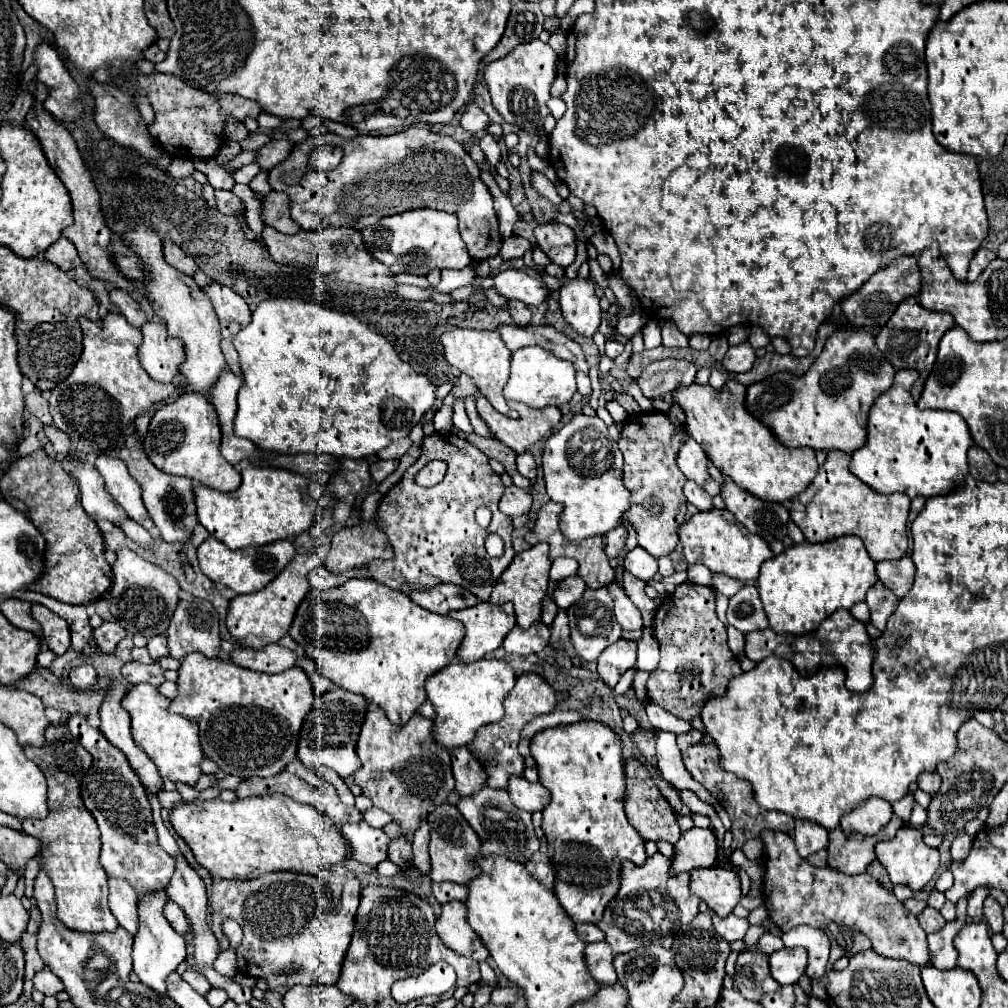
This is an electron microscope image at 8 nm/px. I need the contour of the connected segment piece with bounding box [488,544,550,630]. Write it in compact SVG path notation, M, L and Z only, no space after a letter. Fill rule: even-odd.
M536 544L530 550L518 552L500 576L500 582L496 582L492 594L490 594L490 604L504 604L512 602L516 610L516 624L520 628L530 628L536 620L540 620L540 608L542 608L542 598L548 592L548 570L550 570L550 558L548 558L548 544Z

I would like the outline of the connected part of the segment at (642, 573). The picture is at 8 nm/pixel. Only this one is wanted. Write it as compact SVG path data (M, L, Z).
M636 546L634 550L630 550L628 554L626 554L626 558L624 558L624 568L630 572L630 574L634 574L636 578L640 578L640 580L650 580L650 578L654 578L654 574L658 572L658 562L656 562L656 558L652 556L652 554L648 554L644 548L640 548L640 546Z

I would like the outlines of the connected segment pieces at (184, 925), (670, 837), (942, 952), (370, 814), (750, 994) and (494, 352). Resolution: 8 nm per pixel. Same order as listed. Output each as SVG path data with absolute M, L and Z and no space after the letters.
M168 900L168 904L166 904L166 908L164 908L164 916L166 916L166 920L170 922L170 926L178 932L178 934L186 934L186 932L190 932L190 924L188 924L188 918L186 918L186 914L180 910L180 906L176 906L174 902L170 902Z
M634 758L626 762L626 816L644 840L654 840L654 842L666 840L670 844L676 844L680 838L680 828L674 810L670 808L666 798L658 792L646 768Z
M960 920L948 922L940 932L928 934L928 950L932 958L932 966L936 968L954 968L958 952L954 948L954 936L960 932L964 924Z
M378 808L366 810L366 812L364 812L364 820L366 820L370 826L374 826L374 828L382 828L384 824L392 822L392 818L390 818L386 812L378 810Z
M754 946L752 948L744 948L738 954L734 986L748 1000L758 1000L764 992L780 990L780 984L770 976L768 954L760 952Z
M450 330L444 332L440 336L440 342L444 346L444 358L456 366L460 372L464 372L466 376L470 376L480 392L480 396L484 396L496 410L500 410L502 414L512 416L512 408L508 406L508 402L502 396L502 388L510 378L510 350L504 346L502 338L498 332L492 330Z

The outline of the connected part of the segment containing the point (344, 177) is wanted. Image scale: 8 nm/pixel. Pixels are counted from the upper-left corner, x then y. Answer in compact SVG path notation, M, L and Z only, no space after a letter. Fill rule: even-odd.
M410 126L408 130L390 136L358 134L352 140L344 140L334 132L328 132L328 144L344 148L344 160L334 170L318 172L308 164L316 142L314 138L306 138L304 142L294 144L288 158L274 166L268 174L272 190L282 190L290 196L292 220L302 230L364 230L390 214L416 208L436 208L458 216L460 234L472 260L486 260L498 254L502 238L498 232L492 196L480 180L476 162L466 154L460 142L444 134L434 134L426 128ZM288 170L304 172L298 186L286 186L282 182L282 176Z

